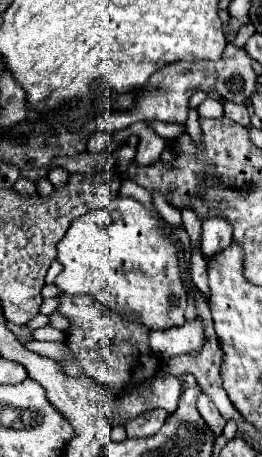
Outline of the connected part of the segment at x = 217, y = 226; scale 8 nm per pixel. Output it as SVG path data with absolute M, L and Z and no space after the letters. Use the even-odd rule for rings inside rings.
M207 218L203 220L203 236L201 236L201 252L209 260L209 256L219 254L223 248L231 244L231 224L221 218Z

